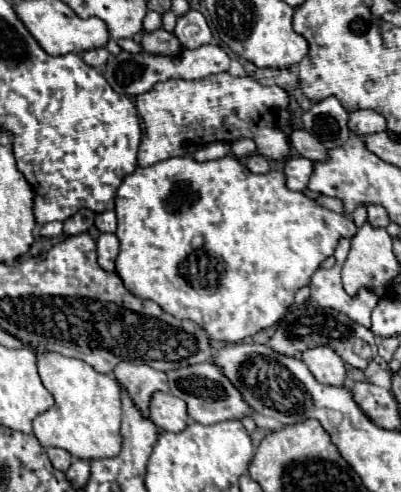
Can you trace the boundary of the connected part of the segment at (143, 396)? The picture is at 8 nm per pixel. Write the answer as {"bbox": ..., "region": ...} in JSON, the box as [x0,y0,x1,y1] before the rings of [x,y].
{"bbox":[113,361,169,415],"region":[[[121,361],[113,373],[115,379],[127,389],[135,405],[139,405],[143,415],[149,415],[149,399],[155,391],[165,391],[165,393],[169,391],[167,375],[149,365],[135,365]]]}

